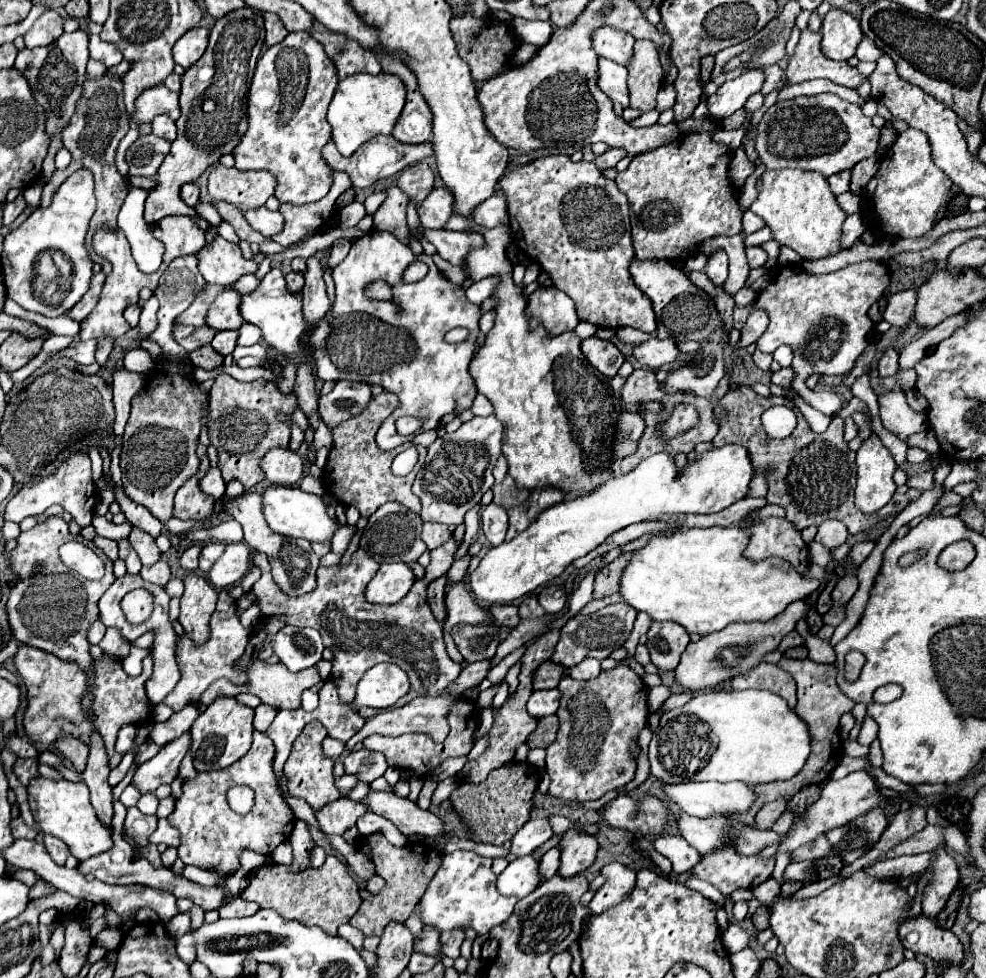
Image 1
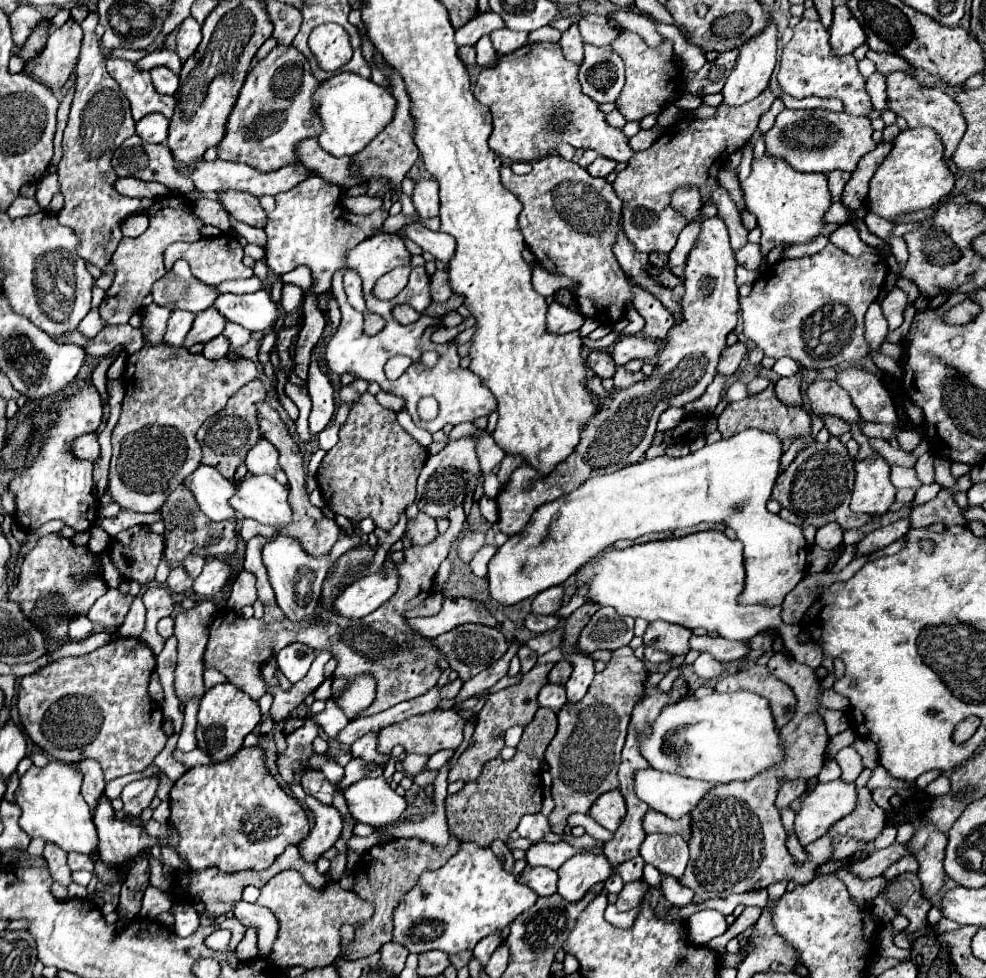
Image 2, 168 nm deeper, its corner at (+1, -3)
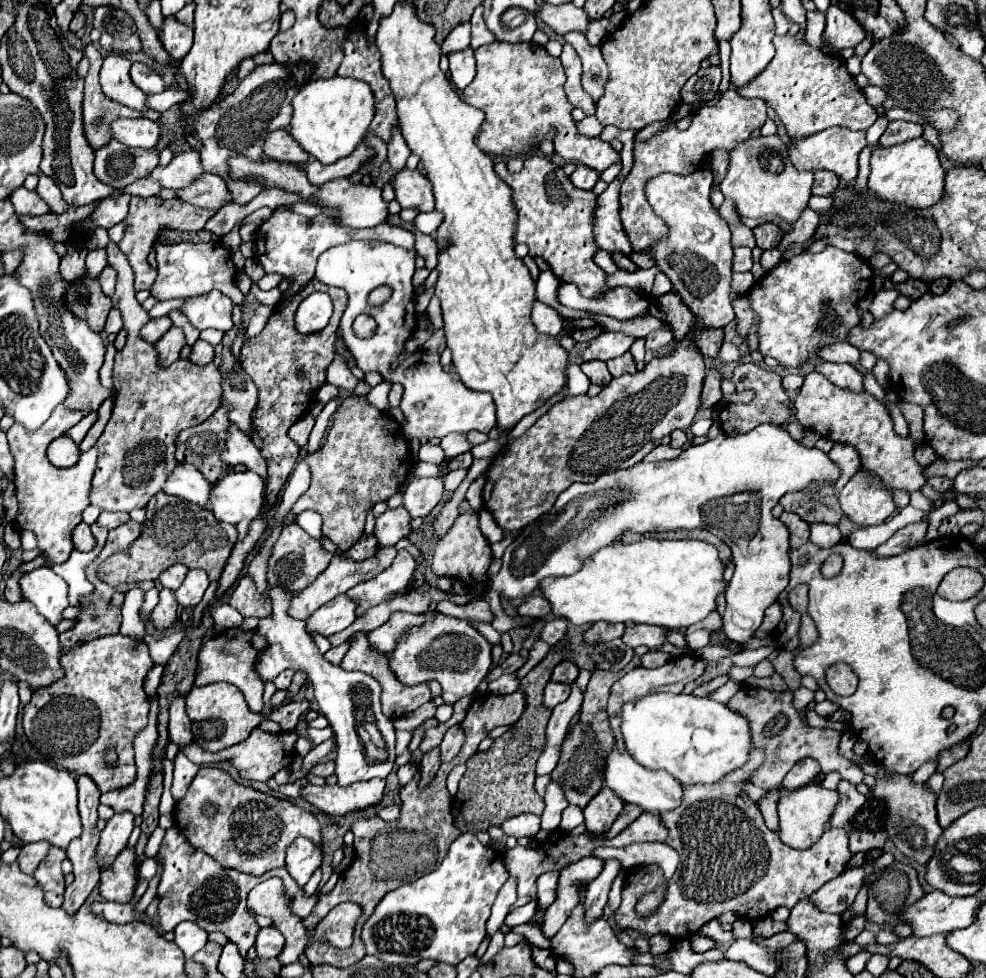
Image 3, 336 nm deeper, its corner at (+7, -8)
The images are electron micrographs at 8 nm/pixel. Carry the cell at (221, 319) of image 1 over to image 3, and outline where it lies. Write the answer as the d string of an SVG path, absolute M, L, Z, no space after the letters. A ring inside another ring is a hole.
M172 327L154 347L158 349L158 355L160 355L160 365L168 367L172 365L178 357L180 357L180 351L182 347L186 345L186 335L180 327Z

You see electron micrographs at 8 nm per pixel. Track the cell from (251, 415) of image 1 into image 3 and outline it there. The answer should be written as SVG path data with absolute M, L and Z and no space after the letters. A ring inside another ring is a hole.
M222 405L208 421L184 429L176 439L176 459L194 465L210 483L216 483L230 469L222 461L228 429L232 425L228 419L230 409L230 405Z

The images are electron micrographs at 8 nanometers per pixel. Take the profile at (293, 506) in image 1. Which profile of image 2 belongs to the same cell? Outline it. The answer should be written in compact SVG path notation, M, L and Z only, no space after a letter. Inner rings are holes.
M246 474L244 480L236 486L236 494L230 498L230 506L244 518L252 518L262 524L278 524L278 528L292 520L288 488L266 474Z

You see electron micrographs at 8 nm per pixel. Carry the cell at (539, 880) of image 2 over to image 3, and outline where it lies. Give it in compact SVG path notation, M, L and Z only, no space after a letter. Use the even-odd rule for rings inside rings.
M548 871L544 875L538 877L536 881L536 887L538 887L538 907L540 909L546 909L550 907L550 903L556 899L556 883L558 883L558 871Z

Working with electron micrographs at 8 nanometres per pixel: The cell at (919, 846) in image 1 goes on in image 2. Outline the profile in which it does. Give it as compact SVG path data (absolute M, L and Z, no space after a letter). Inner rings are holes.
M894 842L892 846L888 846L888 848L884 848L884 850L874 850L868 858L864 858L864 860L860 860L860 862L852 862L852 864L848 866L848 872L854 874L854 876L860 878L860 880L870 880L870 878L882 876L892 862L900 860L900 858L906 856L906 854L910 854L910 852L906 850L906 846Z

